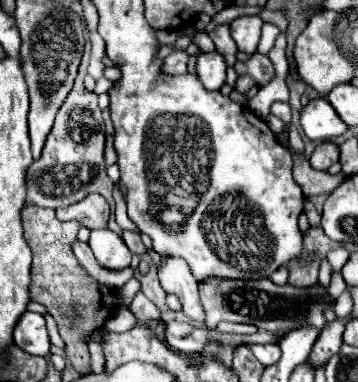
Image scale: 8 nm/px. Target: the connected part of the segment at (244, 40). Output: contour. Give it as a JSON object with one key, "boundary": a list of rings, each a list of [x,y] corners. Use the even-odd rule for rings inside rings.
{"boundary":[[[239,16],[231,22],[231,38],[237,42],[239,52],[253,54],[257,50],[261,38],[261,24],[259,16]]]}

